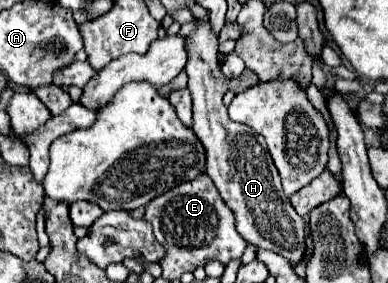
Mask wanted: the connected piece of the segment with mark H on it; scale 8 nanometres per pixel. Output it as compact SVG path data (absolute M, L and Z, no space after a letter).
M204 20L188 36L188 90L194 100L194 124L192 130L206 148L206 174L216 184L224 202L232 208L236 216L236 228L246 242L258 248L272 250L288 258L294 266L300 262L306 250L306 222L296 214L288 196L282 192L278 170L268 154L264 136L256 134L250 126L238 124L228 118L222 96L229 90L236 94L244 92L258 83L257 76L248 69L237 79L224 78L218 66L218 40Z

